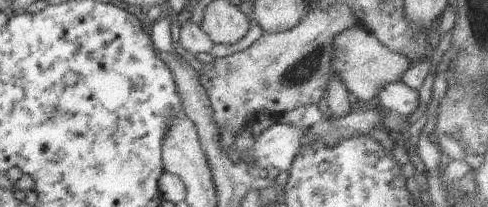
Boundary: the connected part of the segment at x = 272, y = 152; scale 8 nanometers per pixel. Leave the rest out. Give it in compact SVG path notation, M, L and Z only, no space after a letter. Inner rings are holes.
M274 123L255 140L248 157L249 165L254 165L257 170L272 167L288 173L307 130L291 124Z

